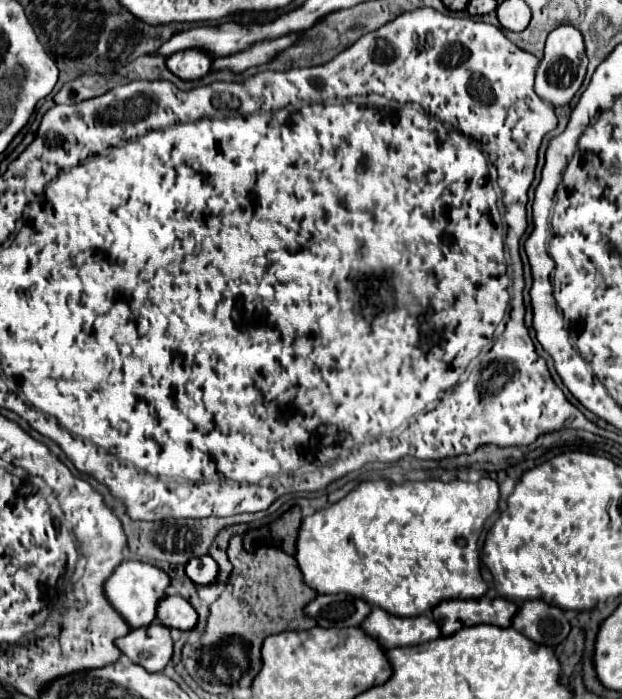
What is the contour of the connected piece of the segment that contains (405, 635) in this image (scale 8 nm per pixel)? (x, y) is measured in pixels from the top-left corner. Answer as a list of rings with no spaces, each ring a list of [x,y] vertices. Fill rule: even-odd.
[[[374,607],[370,613],[370,619],[362,623],[362,629],[380,641],[384,649],[404,647],[404,645],[418,645],[426,641],[434,641],[442,637],[440,627],[434,623],[434,619],[426,615],[418,617],[396,617],[380,607]]]

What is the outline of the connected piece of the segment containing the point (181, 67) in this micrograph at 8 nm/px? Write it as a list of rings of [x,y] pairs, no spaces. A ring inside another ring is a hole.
[[[180,51],[178,55],[170,55],[166,59],[168,71],[172,71],[182,81],[202,79],[210,71],[210,55],[202,55],[200,51]]]

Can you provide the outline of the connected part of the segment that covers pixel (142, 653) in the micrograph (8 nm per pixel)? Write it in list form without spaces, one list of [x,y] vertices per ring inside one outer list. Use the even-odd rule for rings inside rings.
[[[154,621],[150,627],[132,629],[130,635],[120,637],[116,645],[128,659],[142,665],[150,673],[164,671],[174,653],[170,629],[158,621]]]

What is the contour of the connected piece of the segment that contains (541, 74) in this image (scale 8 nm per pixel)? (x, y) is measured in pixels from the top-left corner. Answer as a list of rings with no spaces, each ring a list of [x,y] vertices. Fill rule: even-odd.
[[[562,25],[562,27],[554,29],[548,35],[544,59],[540,61],[540,67],[538,67],[538,73],[536,73],[536,85],[534,85],[536,93],[554,107],[568,105],[572,101],[572,97],[578,93],[578,89],[584,81],[586,65],[588,65],[588,57],[586,57],[586,51],[584,51],[582,33],[572,25]]]

